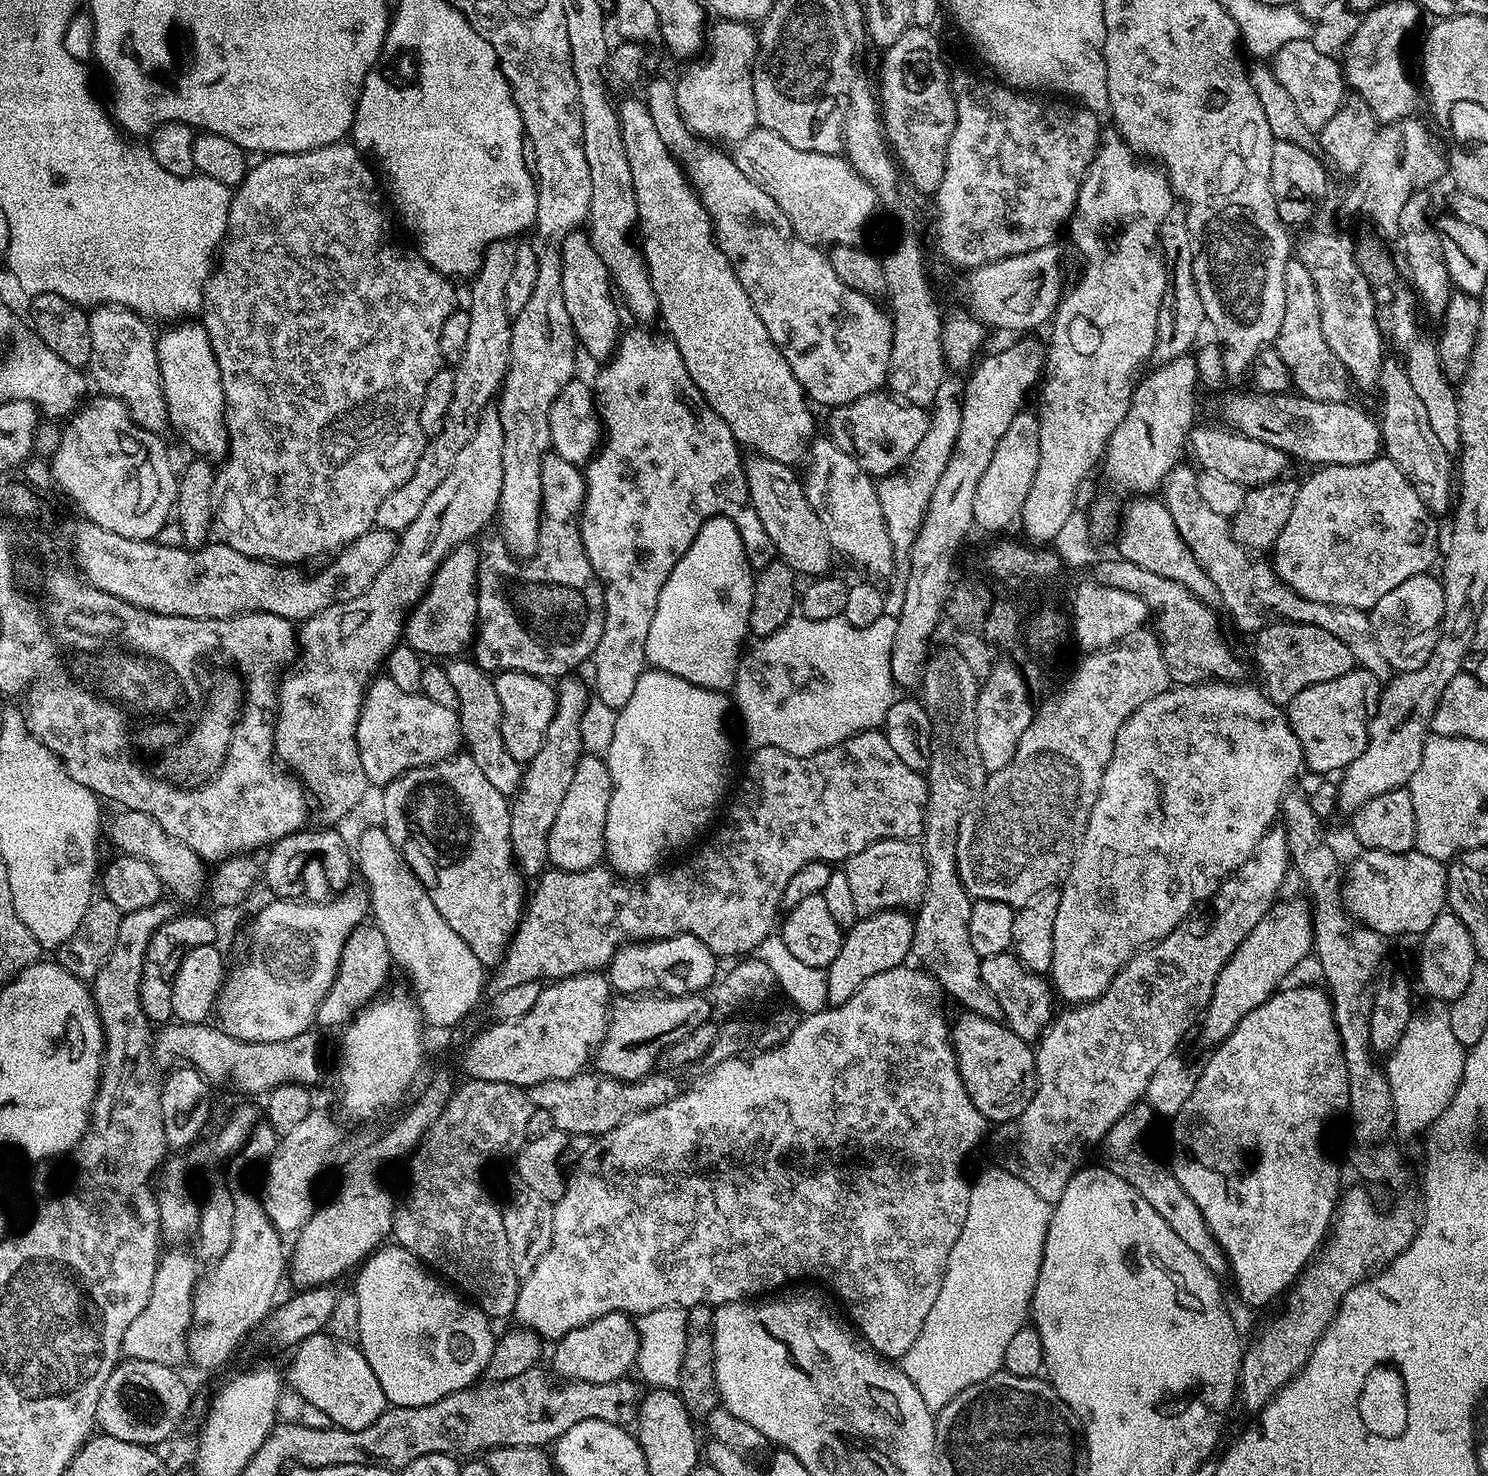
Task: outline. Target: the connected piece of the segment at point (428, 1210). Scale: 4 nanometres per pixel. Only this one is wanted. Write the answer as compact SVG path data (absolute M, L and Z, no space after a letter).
M471 1078L463 1082L465 1084L461 1088L459 1085L453 1091L451 1100L434 1122L434 1126L430 1126L422 1143L407 1157L408 1193L404 1200L402 1196L399 1201L392 1223L391 1239L399 1247L413 1252L425 1265L436 1264L435 1271L445 1281L455 1285L465 1297L470 1298L471 1303L482 1309L485 1316L511 1317L516 1311L516 1293L520 1290L522 1280L514 1274L514 1266L510 1262L510 1242L506 1242L506 1230L502 1226L504 1210L501 1201L492 1197L484 1171L491 1160L496 1160L499 1156L511 1157L529 1139L527 1128L520 1128L520 1124L529 1125L528 1106L531 1102L528 1097L524 1104L520 1104L520 1108L512 1108L508 1100L516 1100L516 1096L520 1096L524 1090L519 1088L517 1092L512 1092L515 1087L513 1084L508 1088L500 1088L502 1082Z

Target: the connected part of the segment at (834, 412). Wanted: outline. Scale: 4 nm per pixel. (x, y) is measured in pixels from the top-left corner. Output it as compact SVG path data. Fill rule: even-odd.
M884 390L860 396L849 404L841 404L831 409L829 416L832 417L828 420L827 435L846 454L853 456L860 463L860 468L873 478L890 476L907 464L912 451L918 442L922 442L930 427L930 416L925 409L901 402Z

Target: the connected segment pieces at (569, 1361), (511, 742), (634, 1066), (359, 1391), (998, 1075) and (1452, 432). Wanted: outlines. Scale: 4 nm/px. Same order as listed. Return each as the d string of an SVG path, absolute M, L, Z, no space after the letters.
M611 1312L586 1326L570 1330L555 1341L554 1348L556 1353L552 1356L551 1371L561 1381L614 1382L625 1379L633 1371L639 1354L639 1332L635 1319L627 1312Z
M497 672L495 673L492 685L498 690L498 702L502 706L502 742L506 742L506 751L514 762L527 766L538 750L542 750L542 742L546 738L546 730L554 718L556 709L556 688L553 687L543 676L531 676L525 672Z
M620 994L613 999L608 1009L608 1033L604 1041L598 1045L594 1053L594 1068L601 1076L609 1076L615 1080L641 1080L644 1076L653 1075L656 1060L678 1038L686 1038L690 1030L698 1030L698 1026L709 1023L711 1012L714 1012L709 997L704 994L690 996L665 996L663 994Z
M319 1334L308 1337L291 1353L292 1365L286 1372L286 1380L292 1383L294 1391L303 1402L318 1406L329 1419L332 1426L346 1430L362 1430L380 1417L389 1407L370 1362L355 1343L335 1340L333 1336Z
M961 1011L957 1020L953 1021L950 1031L952 1033L952 1048L956 1054L956 1065L959 1066L959 1074L970 1094L974 1106L987 1121L1001 1124L1013 1120L1026 1110L1033 1090L1036 1089L1036 1057L1033 1047L1001 1021L986 1019L974 1012Z
M1411 291L1396 292L1388 301L1381 303L1378 308L1380 330L1384 333L1384 339L1389 345L1397 348L1399 359L1404 361L1404 369L1410 377L1410 386L1418 393L1418 399L1426 409L1426 418L1438 437L1438 442L1446 446L1449 454L1460 451L1460 427L1458 426L1458 406L1460 398L1453 381L1444 377L1444 371L1438 358L1438 350L1435 343L1420 333L1416 325L1416 308L1418 312L1418 300Z

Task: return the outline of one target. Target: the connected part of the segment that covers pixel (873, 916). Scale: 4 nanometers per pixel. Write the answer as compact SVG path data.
M904 910L873 912L857 920L854 927L847 929L842 950L838 950L838 958L834 958L834 962L830 962L826 970L827 1003L835 1006L846 1002L858 991L862 982L866 982L866 978L874 978L874 974L882 974L882 970L901 967L912 951L915 934L913 921L913 917Z

